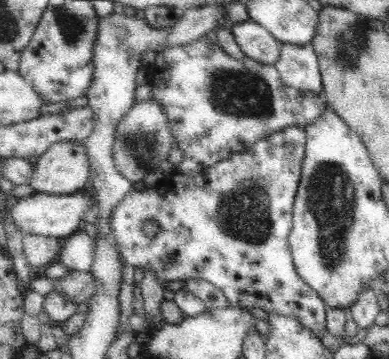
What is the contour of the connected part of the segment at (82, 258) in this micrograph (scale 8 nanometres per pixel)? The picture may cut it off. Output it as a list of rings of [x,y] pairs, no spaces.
[[[83,229],[62,239],[57,261],[73,271],[89,271],[94,254],[94,239]]]

